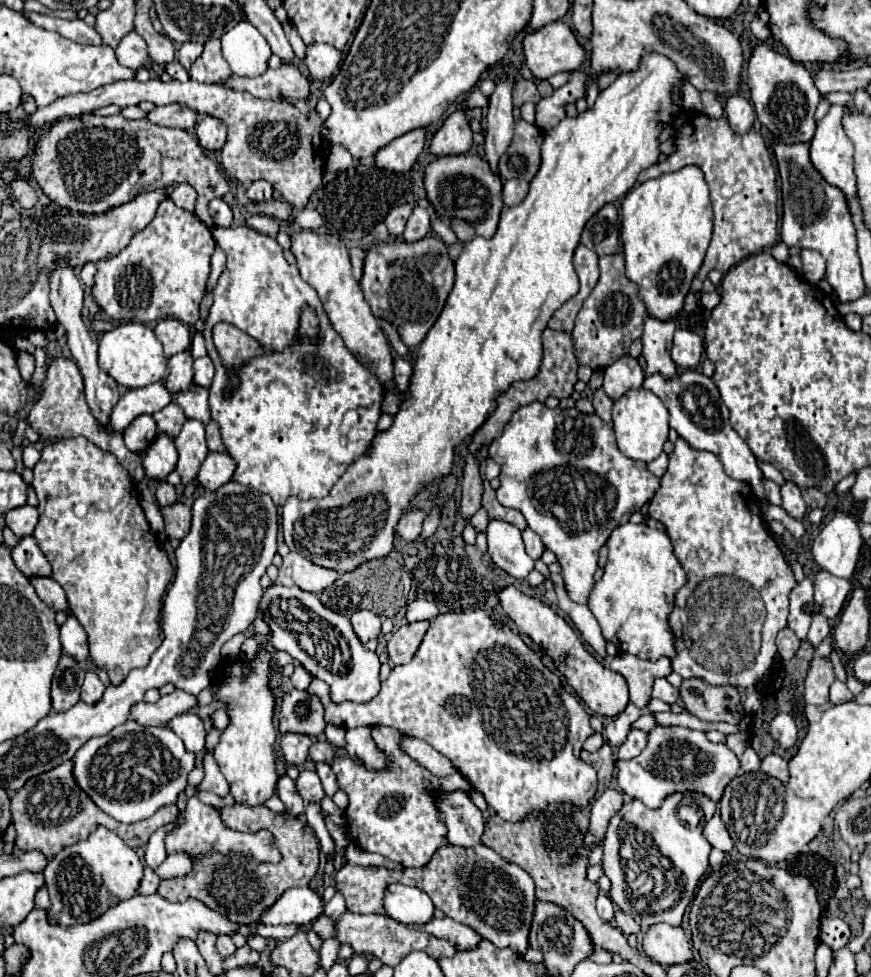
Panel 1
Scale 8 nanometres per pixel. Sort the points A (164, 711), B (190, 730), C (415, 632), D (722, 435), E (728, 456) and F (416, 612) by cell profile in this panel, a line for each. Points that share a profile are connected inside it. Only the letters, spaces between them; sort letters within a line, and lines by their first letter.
A
B
C
D E
F

